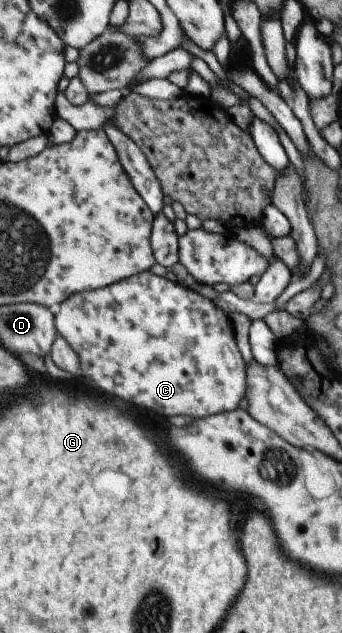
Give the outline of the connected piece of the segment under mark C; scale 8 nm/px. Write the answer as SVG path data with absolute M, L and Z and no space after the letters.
M150 270L144 271L139 275L134 275L119 283L114 283L109 287L72 295L56 310L56 324L58 333L78 354L83 375L89 381L95 381L95 385L99 385L109 395L119 397L119 399L123 399L123 401L127 401L127 403L131 403L131 405L135 405L139 409L145 409L145 411L151 411L151 413L157 413L157 415L189 415L189 417L202 418L238 410L241 401L245 397L247 398L246 364L243 361L243 355L241 355L241 350L238 346L236 329L230 314L219 309L213 303L213 300L203 297L197 291L183 287L177 281L170 281L163 276L155 275Z

